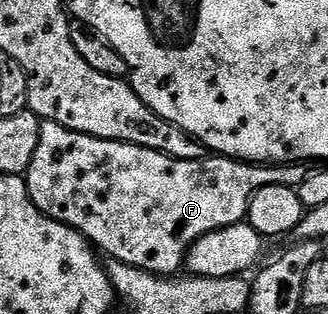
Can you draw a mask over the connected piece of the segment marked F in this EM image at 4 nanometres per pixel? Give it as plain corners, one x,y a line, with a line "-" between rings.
43,121
37,155
33,155
25,180
31,202
46,217
78,231
100,254
150,273
175,275
184,268
187,253
201,235
240,224
246,218
249,203
258,189
266,185
298,187
308,172
308,166
303,163
248,163
222,155
173,159
140,145
106,141

